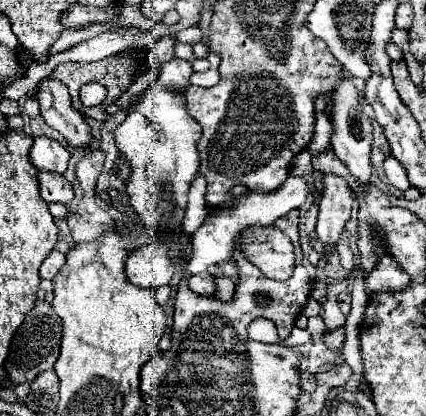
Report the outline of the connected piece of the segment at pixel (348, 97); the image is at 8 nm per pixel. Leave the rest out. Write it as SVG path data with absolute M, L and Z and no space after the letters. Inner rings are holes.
M346 77L336 89L334 89L334 111L332 111L332 121L334 121L334 135L332 135L332 149L334 155L348 167L352 177L358 183L370 183L372 175L372 165L370 165L370 121L358 107L358 91Z

